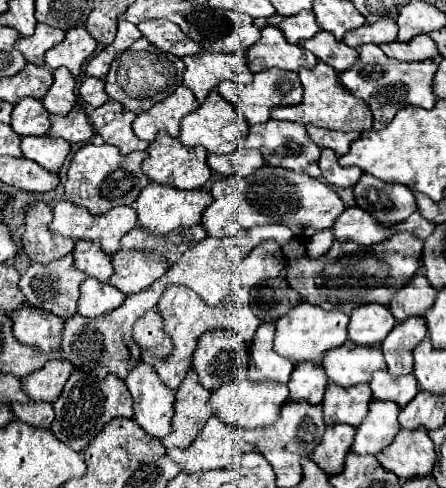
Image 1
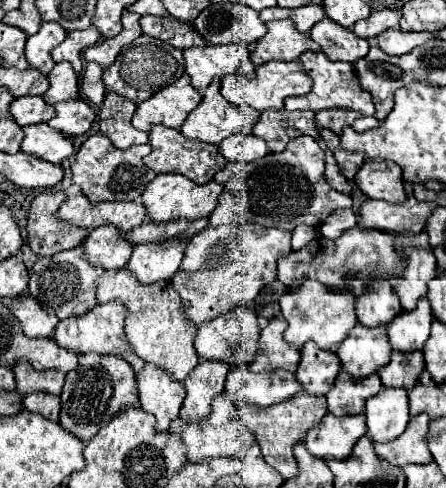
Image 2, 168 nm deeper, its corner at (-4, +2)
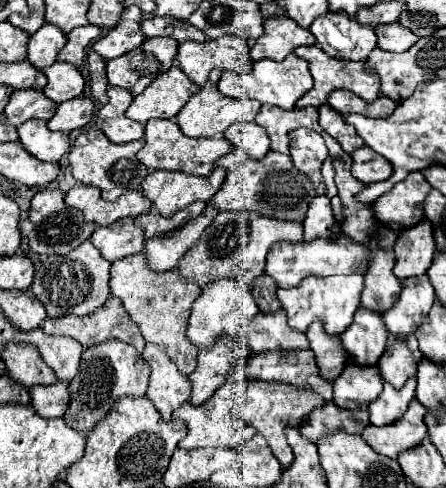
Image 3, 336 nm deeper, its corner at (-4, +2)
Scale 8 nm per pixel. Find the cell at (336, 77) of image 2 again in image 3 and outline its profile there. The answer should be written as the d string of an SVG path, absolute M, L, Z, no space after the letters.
M301 46L301 48L295 50L295 54L297 54L299 58L303 58L303 60L309 62L309 72L311 72L313 82L315 82L313 88L299 98L299 102L295 104L295 110L305 108L305 106L315 106L315 108L323 106L323 104L327 102L327 96L329 96L333 90L349 90L349 92L357 94L359 98L363 98L363 102L375 102L375 100L379 98L379 94L381 94L381 92L379 92L379 78L377 78L375 74L371 74L371 72L363 66L363 62L351 62L351 60L331 58L331 56L327 56L319 46L307 46L307 48Z

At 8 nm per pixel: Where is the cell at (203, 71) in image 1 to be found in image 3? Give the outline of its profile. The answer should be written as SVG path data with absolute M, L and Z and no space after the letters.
M225 36L217 40L207 40L203 44L183 42L179 44L177 60L189 80L199 86L207 82L209 72L215 68L241 74L249 74L253 70L249 46L241 36Z

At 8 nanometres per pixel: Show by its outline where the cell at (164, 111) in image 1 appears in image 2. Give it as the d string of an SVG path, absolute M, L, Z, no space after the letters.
M183 74L171 86L159 90L159 94L153 94L145 102L139 102L131 124L133 128L143 132L147 132L151 124L179 128L185 122L187 114L197 108L199 102L201 94L191 86L187 74Z

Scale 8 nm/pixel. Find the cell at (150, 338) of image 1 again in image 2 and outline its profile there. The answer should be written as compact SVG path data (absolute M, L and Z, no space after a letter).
M129 268L105 270L97 282L97 302L103 304L109 300L119 300L129 312L133 312L127 314L125 334L133 350L145 362L161 366L179 382L199 364L199 356L193 348L197 326L183 314L183 300L171 282L161 280L155 284L141 284Z

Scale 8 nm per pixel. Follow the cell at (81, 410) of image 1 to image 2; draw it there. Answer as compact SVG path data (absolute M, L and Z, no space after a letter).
M81 354L75 370L67 372L65 386L61 390L61 418L59 422L67 428L67 432L75 434L81 442L89 442L99 426L107 424L119 410L127 406L139 408L139 394L135 388L135 372L119 356L107 354Z

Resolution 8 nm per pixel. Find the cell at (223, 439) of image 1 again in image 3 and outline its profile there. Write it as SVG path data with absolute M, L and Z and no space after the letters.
M225 382L205 404L201 406L191 406L189 402L185 402L181 408L177 408L173 412L175 420L183 420L189 428L187 436L179 442L179 448L183 450L195 450L195 448L239 448L243 442L247 442L249 438L255 436L255 428L247 426L245 422L237 420L231 414L231 408L235 406L235 402L239 402L243 398L245 392L243 382Z

